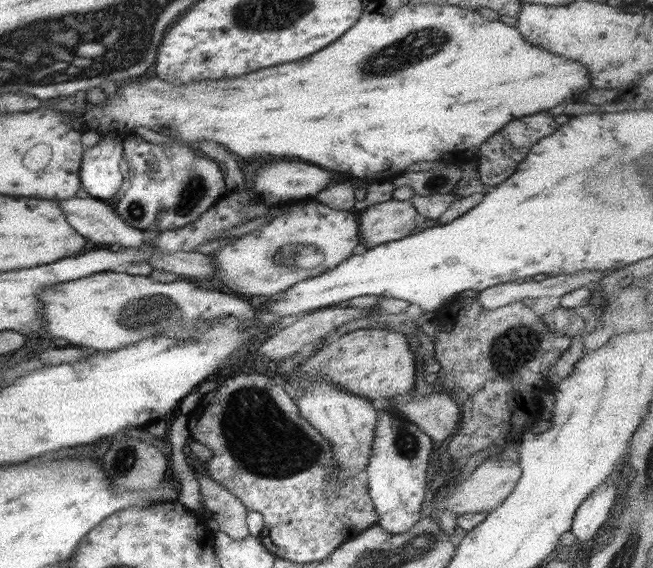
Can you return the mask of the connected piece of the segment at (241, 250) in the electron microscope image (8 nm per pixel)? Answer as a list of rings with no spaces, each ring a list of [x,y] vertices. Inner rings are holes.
[[[316,200],[288,204],[290,206],[280,206],[281,214],[262,224],[261,228],[211,254],[218,266],[218,277],[206,285],[221,290],[219,284],[224,284],[230,288],[224,292],[272,298],[298,281],[336,268],[354,255],[354,248],[362,241],[359,222],[356,222],[352,210],[332,210]]]

